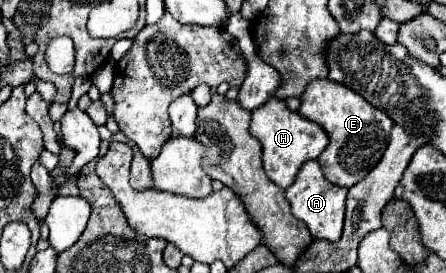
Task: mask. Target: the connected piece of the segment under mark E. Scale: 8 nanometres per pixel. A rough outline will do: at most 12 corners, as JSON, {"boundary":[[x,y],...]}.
{"boundary":[[330,79],[302,95],[302,117],[330,145],[326,179],[356,185],[380,161],[394,125]]}

